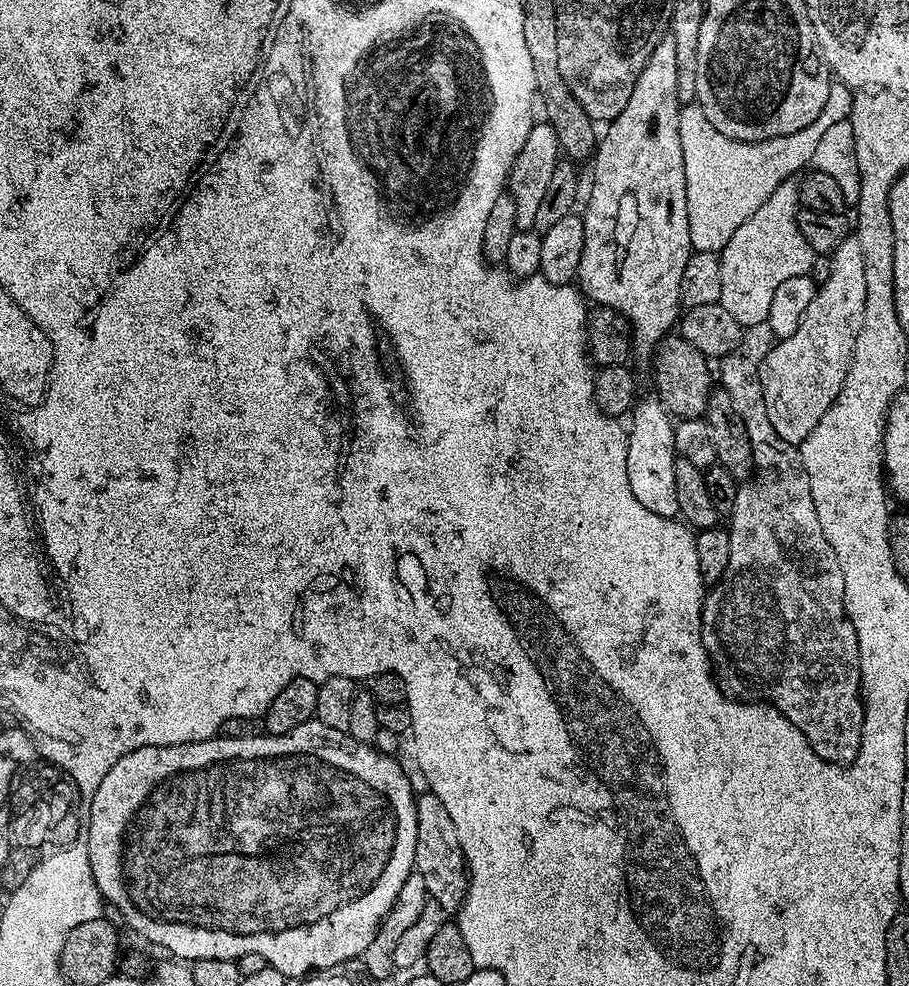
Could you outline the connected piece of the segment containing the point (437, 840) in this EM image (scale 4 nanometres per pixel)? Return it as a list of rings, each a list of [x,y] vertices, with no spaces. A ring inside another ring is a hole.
[[[421,791],[416,798],[418,814],[418,842],[416,843],[415,871],[426,878],[426,888],[431,900],[442,906],[445,914],[459,913],[468,893],[468,866],[464,863],[462,846],[458,842],[458,830],[446,812],[446,806],[438,802],[433,792]]]

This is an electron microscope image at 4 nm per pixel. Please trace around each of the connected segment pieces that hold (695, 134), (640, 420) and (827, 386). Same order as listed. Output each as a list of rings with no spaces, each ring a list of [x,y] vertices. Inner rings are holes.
[[[833,82],[822,114],[818,114],[810,126],[798,130],[798,134],[751,142],[731,140],[714,130],[699,104],[683,105],[678,118],[678,138],[682,138],[682,158],[686,166],[686,206],[693,249],[719,254],[726,242],[734,238],[734,230],[738,230],[738,226],[742,226],[742,222],[746,222],[746,218],[750,218],[750,214],[782,186],[782,182],[793,179],[811,165],[822,134],[834,123],[851,117],[853,95],[853,89],[848,85]]]
[[[656,398],[644,400],[631,409],[632,428],[627,429],[626,478],[630,478],[630,490],[650,514],[659,516],[680,516],[674,494],[674,466],[677,462],[674,446],[674,420],[667,409]]]
[[[849,234],[830,254],[830,274],[817,287],[814,302],[806,306],[798,330],[790,338],[776,340],[758,364],[766,415],[786,442],[799,446],[838,398],[862,326],[862,310],[866,310],[866,265],[860,240]]]

